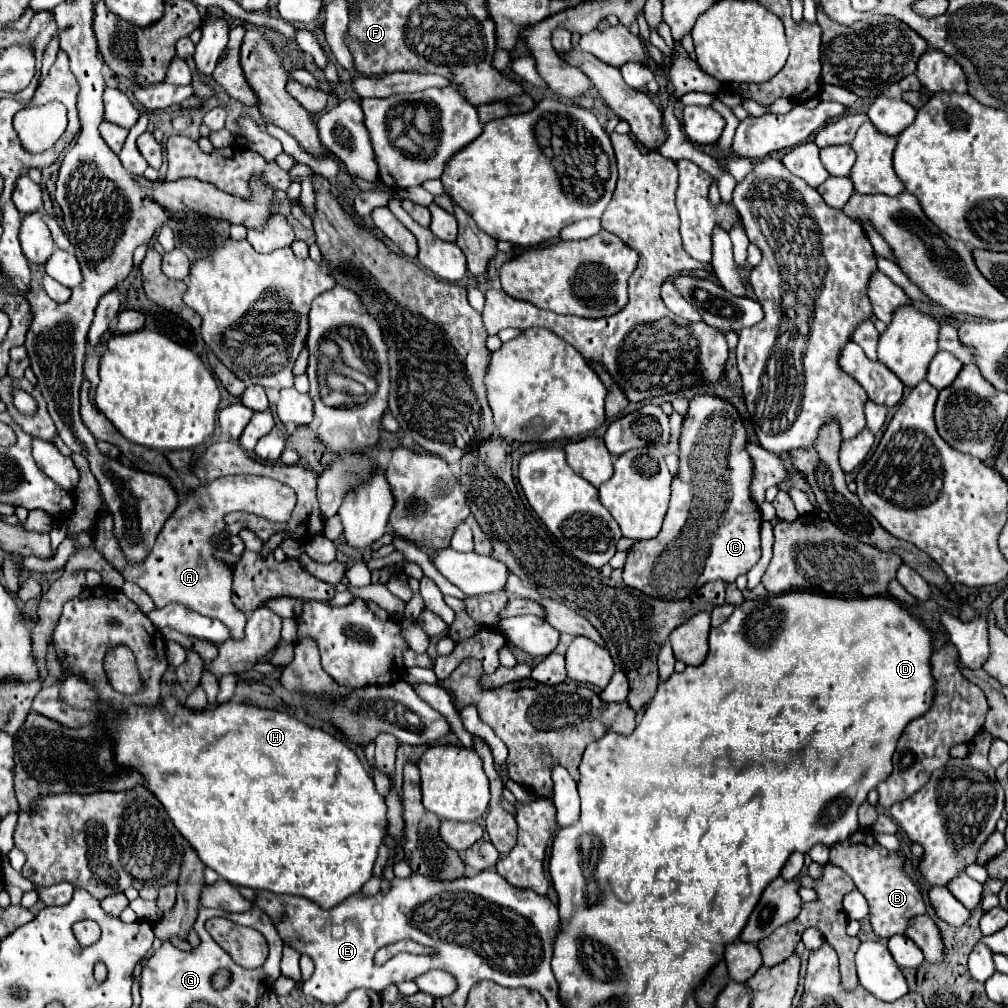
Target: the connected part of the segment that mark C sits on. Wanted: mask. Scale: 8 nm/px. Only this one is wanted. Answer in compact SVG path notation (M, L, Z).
M695 396L689 402L679 442L679 476L671 484L671 504L663 528L653 540L633 544L623 568L623 582L627 586L653 598L681 600L713 580L735 582L737 576L747 574L747 570L759 560L761 512L749 496L753 464L745 452L745 442L745 428L737 410L729 402L715 396Z

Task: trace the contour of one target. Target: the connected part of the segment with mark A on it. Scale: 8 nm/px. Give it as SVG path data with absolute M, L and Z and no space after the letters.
M223 476L207 486L199 486L185 498L179 498L179 506L175 514L165 522L151 556L147 556L141 564L129 564L123 552L117 546L113 536L113 518L105 514L105 518L97 520L93 526L93 544L107 558L107 562L117 568L125 580L141 584L141 588L153 598L157 608L163 608L169 602L179 602L203 616L221 620L233 640L241 640L247 616L237 610L231 602L231 566L213 558L215 548L211 546L211 536L225 528L223 516L233 510L247 510L257 516L265 516L275 522L287 522L295 508L295 492L273 478L265 476Z

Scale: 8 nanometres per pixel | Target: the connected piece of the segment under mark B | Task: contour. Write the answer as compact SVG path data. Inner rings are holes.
M857 830L847 840L833 844L829 862L843 868L853 878L857 890L867 898L869 922L871 922L873 932L879 938L889 940L895 934L905 934L905 928L909 926L911 918L927 914L927 908L925 908L919 888L915 886L915 882L907 876L907 872L903 868L905 852L883 848L873 838L871 832Z

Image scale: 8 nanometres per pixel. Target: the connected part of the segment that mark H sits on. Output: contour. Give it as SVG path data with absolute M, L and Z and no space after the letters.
M167 698L157 708L129 708L129 712L121 716L115 710L107 710L105 716L101 716L101 720L107 726L109 736L115 740L113 752L115 752L117 764L133 766L137 772L145 776L145 786L165 806L175 828L197 850L201 862L207 868L213 868L223 880L231 882L233 886L247 886L255 890L269 890L275 894L303 896L319 904L321 908L333 908L345 898L357 894L361 886L371 878L377 850L385 842L385 834L387 834L387 804L385 804L385 798L375 790L373 778L363 768L357 754L349 746L345 746L341 740L337 740L335 736L319 728L311 728L283 712L271 712L271 710L245 706L237 702L227 702L223 706L217 706L215 710L193 712L181 706L175 698Z

